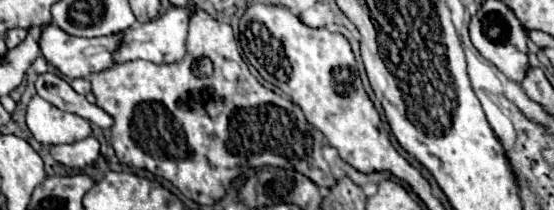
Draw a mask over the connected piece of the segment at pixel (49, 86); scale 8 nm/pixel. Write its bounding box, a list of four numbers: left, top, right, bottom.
[35,73,113,129]

